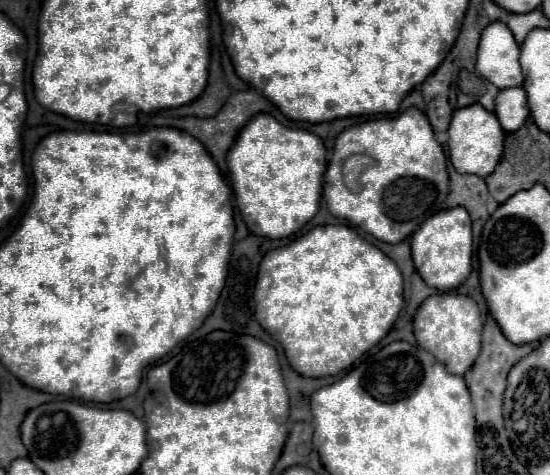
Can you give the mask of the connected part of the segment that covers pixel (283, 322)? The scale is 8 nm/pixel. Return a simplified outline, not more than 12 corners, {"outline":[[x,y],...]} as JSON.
{"outline":[[343,224],[267,252],[257,322],[335,376],[403,308],[403,276]]}

